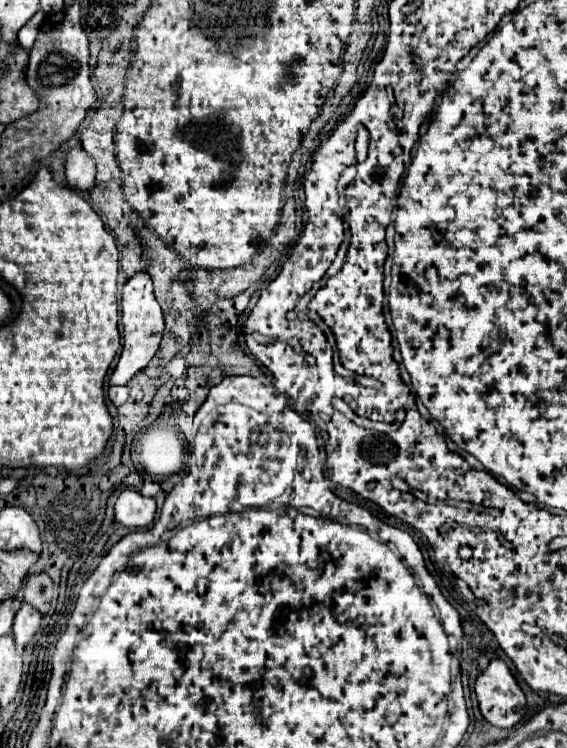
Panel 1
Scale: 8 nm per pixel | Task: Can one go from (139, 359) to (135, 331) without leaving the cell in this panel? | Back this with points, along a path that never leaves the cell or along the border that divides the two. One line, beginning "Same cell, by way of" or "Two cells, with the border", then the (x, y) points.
Same cell, by way of (144, 345)

